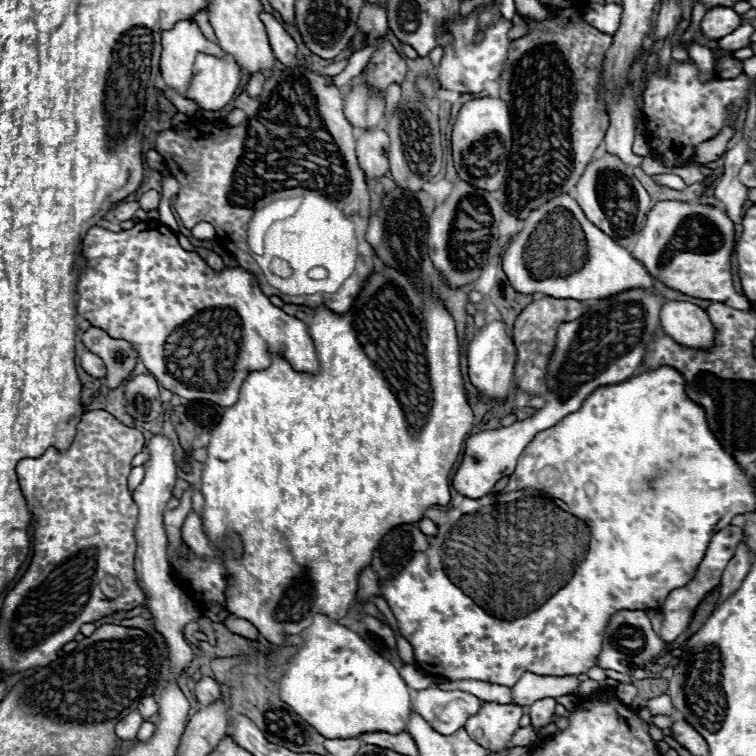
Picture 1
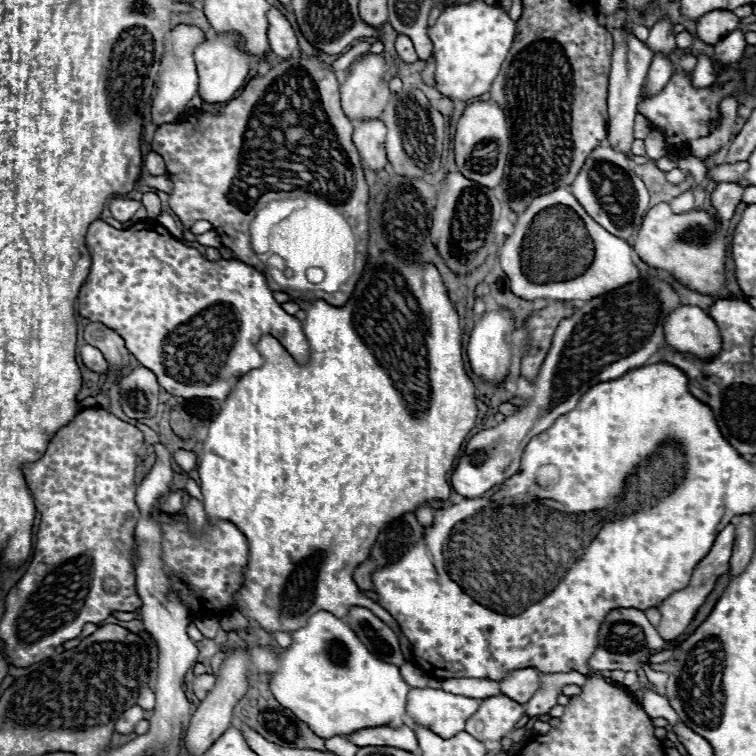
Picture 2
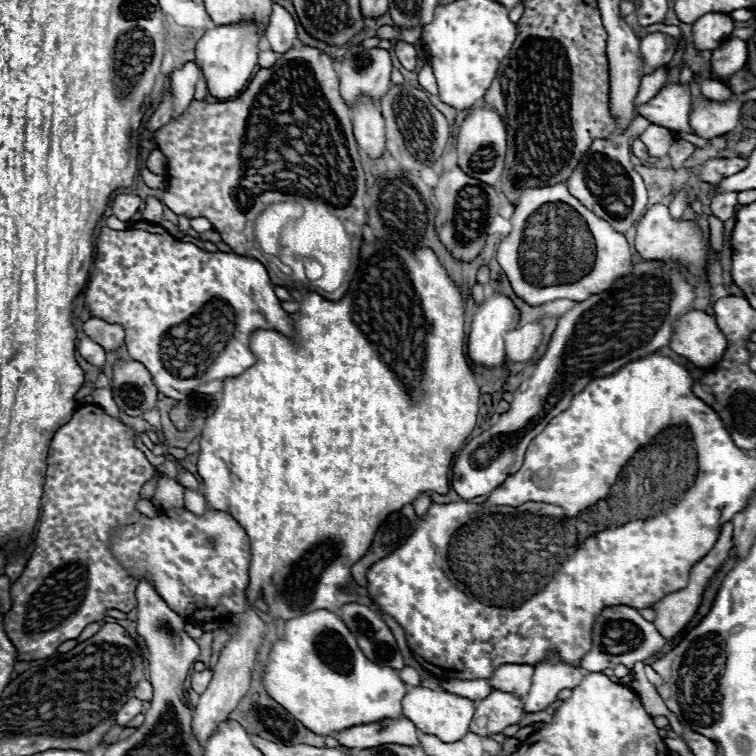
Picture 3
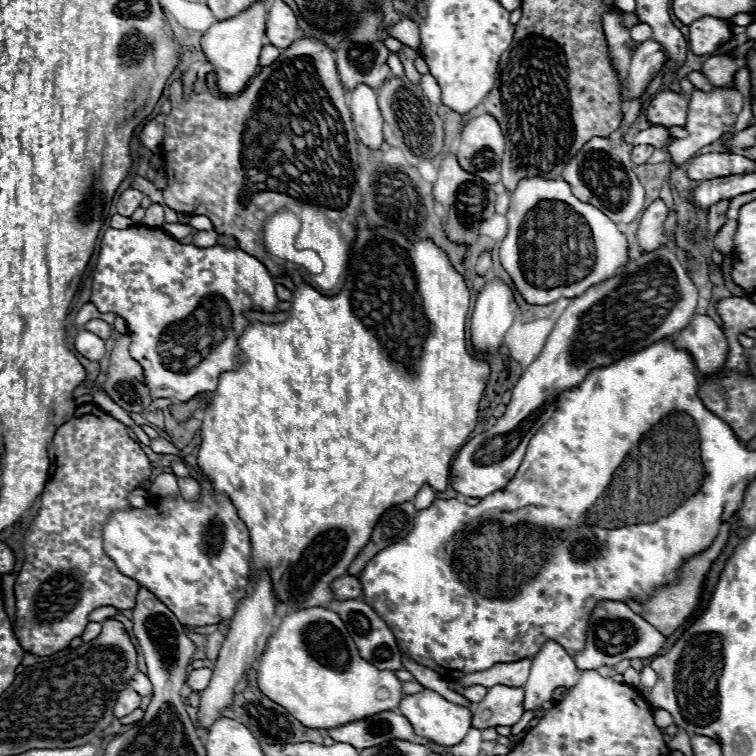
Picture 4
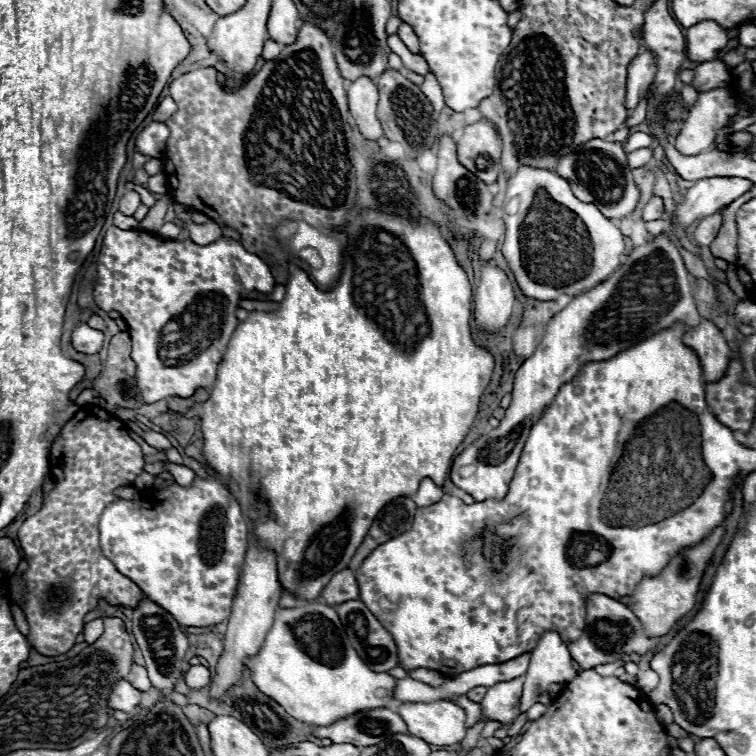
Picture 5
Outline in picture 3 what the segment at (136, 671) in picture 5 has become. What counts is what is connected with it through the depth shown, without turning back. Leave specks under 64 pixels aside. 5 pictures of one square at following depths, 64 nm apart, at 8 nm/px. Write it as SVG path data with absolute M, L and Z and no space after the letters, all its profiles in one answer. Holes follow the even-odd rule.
M142 680L142 682L140 682L136 688L134 688L134 696L136 696L138 700L150 702L150 700L152 700L152 686L150 686L150 682Z

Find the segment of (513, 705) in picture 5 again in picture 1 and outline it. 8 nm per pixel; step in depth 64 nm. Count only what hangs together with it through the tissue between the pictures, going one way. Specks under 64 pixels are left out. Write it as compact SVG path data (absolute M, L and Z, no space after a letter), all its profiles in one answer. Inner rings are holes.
M486 702L478 714L470 716L466 722L466 732L490 752L508 750L512 736L520 728L520 718L524 714L522 706L516 704L490 704Z

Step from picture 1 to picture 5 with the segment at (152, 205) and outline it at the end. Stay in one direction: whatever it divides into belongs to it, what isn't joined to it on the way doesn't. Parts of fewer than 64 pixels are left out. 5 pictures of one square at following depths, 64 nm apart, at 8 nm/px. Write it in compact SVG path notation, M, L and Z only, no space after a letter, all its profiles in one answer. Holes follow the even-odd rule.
M156 202L150 212L146 214L146 218L138 224L140 230L146 230L146 232L158 232L158 228L164 224L164 214L166 214L166 202Z

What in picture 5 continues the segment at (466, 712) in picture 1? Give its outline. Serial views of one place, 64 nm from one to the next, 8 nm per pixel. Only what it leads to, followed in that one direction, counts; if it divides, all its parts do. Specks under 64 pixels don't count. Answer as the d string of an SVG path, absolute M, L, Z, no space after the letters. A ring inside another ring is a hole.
M450 700L400 704L396 712L408 724L408 732L436 746L454 746L466 736L466 712Z

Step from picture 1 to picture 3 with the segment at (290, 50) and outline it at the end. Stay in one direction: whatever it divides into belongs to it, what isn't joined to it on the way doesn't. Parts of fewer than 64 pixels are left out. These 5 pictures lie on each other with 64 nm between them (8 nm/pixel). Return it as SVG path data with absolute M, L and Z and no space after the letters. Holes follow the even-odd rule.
M278 4L272 6L270 22L266 26L266 40L270 42L270 48L278 54L288 52L288 48L298 48L300 40L296 34L296 24L292 16Z

